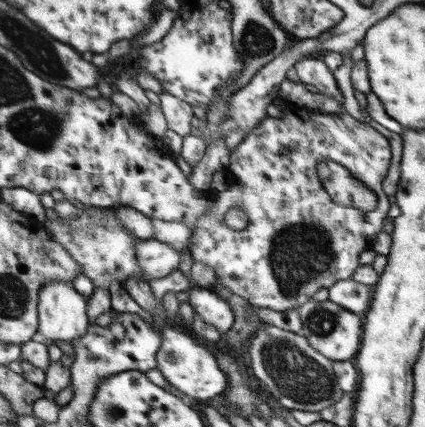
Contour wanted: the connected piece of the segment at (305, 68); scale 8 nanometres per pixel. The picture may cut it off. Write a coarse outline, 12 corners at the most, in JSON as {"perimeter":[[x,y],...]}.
{"perimeter":[[306,57],[292,75],[342,103],[333,72],[323,61]]}

